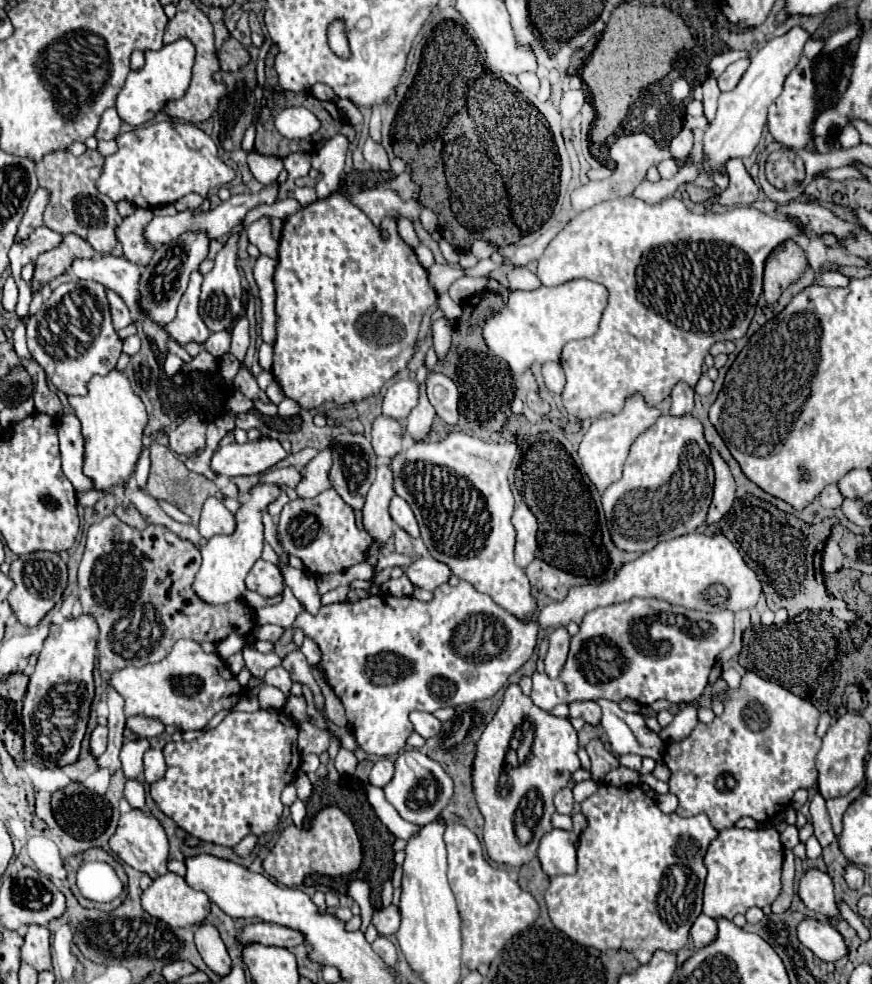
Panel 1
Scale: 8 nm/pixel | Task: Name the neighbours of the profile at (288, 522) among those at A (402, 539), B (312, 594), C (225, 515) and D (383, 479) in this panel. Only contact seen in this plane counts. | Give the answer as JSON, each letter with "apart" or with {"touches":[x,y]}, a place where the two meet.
{"A":"apart","B":{"touches":[309,572]},"C":"apart","D":{"touches":[368,533]}}

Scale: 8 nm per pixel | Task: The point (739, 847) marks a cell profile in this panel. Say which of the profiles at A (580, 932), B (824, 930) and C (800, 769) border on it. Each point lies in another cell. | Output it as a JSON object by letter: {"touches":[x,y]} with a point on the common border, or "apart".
{"A":{"touches":[706,872]},"B":"apart","C":{"touches":[727,827]}}

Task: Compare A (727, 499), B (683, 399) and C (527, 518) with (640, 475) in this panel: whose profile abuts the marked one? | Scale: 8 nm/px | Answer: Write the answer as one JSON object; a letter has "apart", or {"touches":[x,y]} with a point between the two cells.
{"A":{"touches":[714,482]},"B":{"touches":[676,415]},"C":"apart"}

